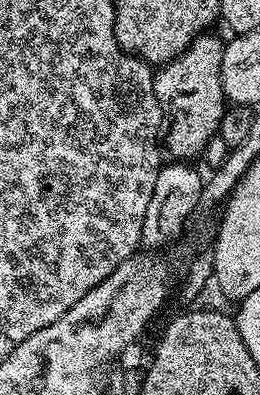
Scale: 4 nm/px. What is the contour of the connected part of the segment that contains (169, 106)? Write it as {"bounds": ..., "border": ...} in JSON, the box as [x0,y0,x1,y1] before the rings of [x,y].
{"bounds":[153,34,227,162],"border":[[[202,34],[196,36],[187,46],[187,50],[183,50],[183,54],[179,54],[171,62],[160,65],[153,78],[153,89],[157,95],[157,101],[161,103],[164,115],[167,117],[167,127],[163,132],[163,148],[168,155],[170,152],[173,155],[170,157],[177,162],[196,161],[196,156],[212,140],[215,140],[219,130],[219,122],[223,118],[227,107],[225,91],[221,85],[221,67],[223,66],[226,41],[213,35]]]}

